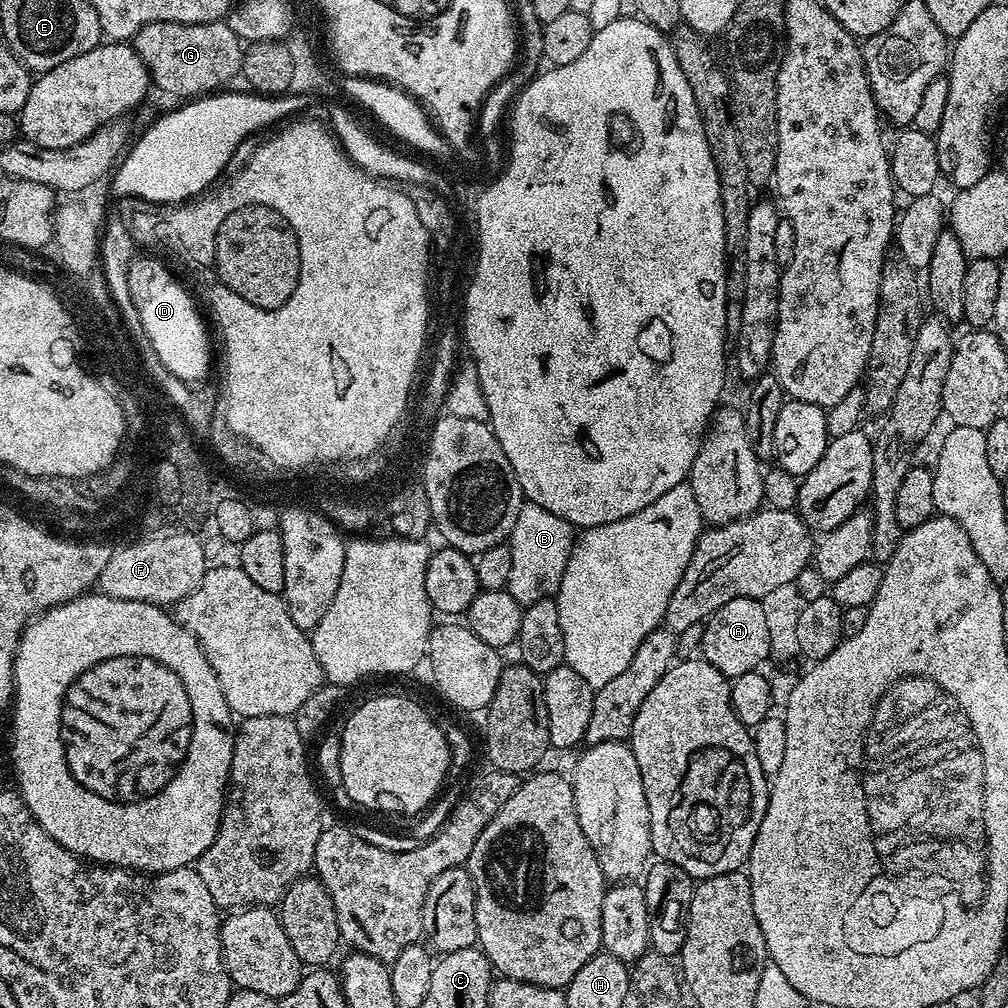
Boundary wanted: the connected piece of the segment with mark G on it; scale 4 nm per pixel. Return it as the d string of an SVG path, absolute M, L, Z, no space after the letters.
M215 20L209 24L179 24L178 22L152 22L142 28L134 38L136 53L148 68L151 83L156 84L168 96L203 98L223 89L232 79L241 75L240 64L244 61L245 45L227 22Z

